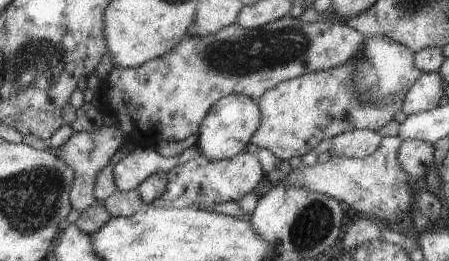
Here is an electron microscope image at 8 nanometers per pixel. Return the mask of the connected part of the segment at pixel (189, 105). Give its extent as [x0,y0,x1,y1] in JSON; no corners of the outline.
[53,16,364,213]

